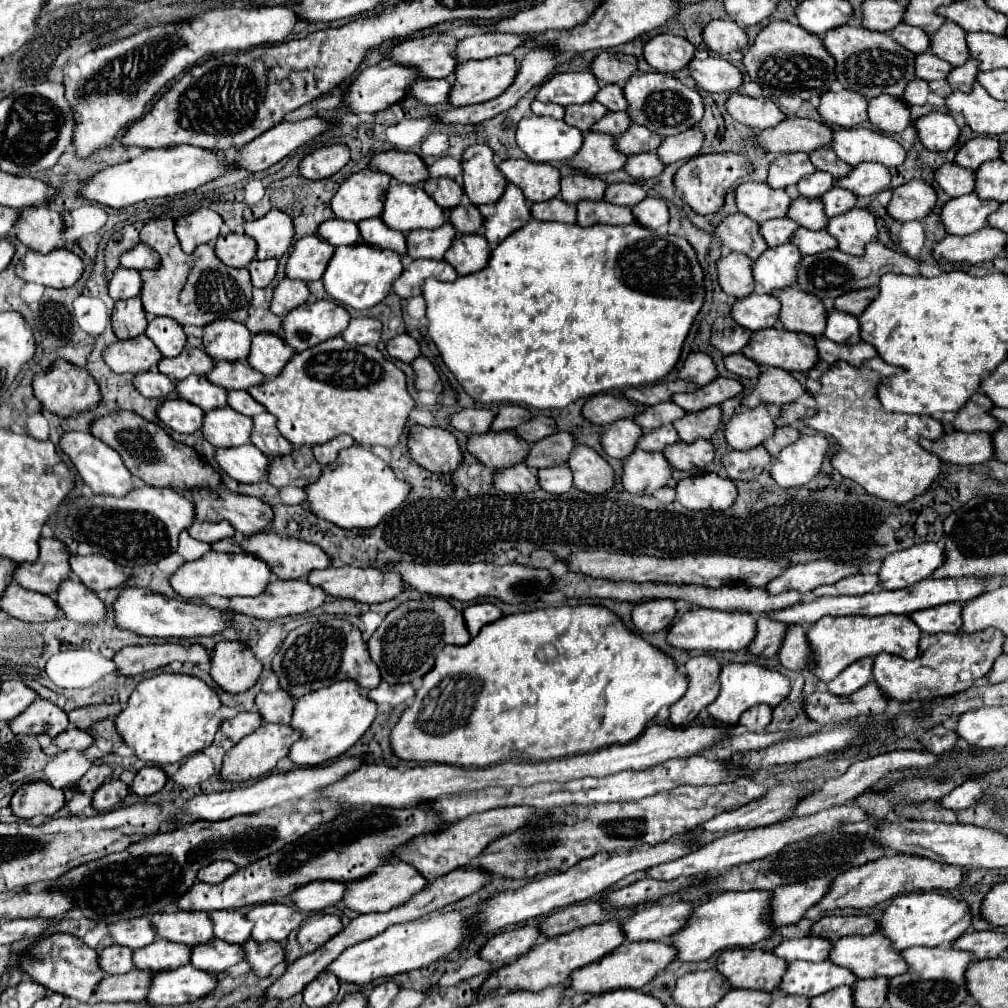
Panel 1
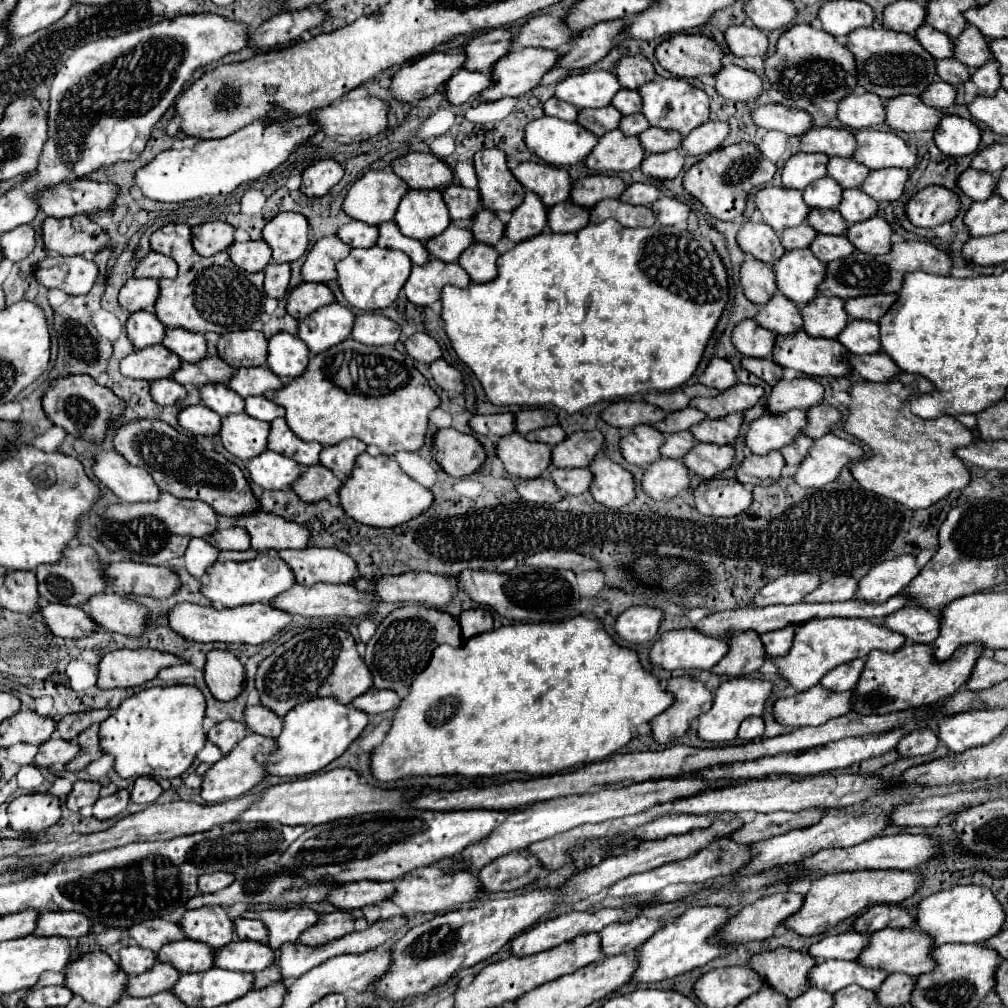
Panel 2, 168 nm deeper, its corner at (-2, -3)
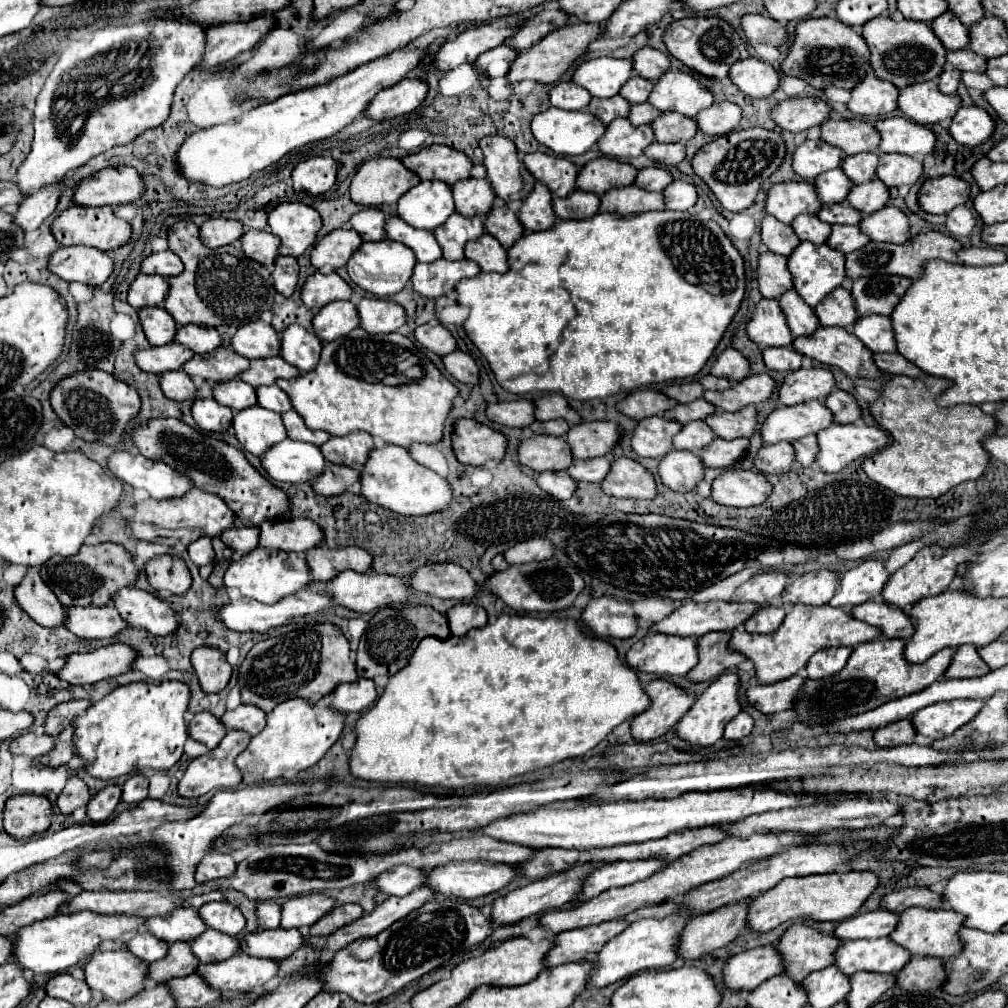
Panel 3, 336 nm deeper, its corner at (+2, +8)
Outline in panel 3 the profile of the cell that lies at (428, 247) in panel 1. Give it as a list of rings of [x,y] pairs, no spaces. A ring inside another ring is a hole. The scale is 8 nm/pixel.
[[[454,212],[442,226],[434,230],[434,236],[446,260],[462,260],[464,244],[468,240],[476,240],[482,232],[484,232],[484,226],[480,218],[466,218]]]

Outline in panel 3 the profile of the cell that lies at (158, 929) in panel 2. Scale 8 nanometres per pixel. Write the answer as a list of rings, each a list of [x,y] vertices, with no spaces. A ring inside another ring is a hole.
[[[178,908],[168,916],[146,918],[146,930],[166,940],[168,944],[174,944],[178,940],[184,940],[184,942],[194,940],[194,936],[206,930],[206,924],[200,920],[194,908]],[[190,932],[198,932],[198,934],[190,934]]]

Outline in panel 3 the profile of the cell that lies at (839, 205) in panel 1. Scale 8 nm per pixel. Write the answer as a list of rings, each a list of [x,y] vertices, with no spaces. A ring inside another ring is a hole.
[[[872,180],[866,184],[854,184],[850,188],[850,196],[846,196],[848,204],[856,208],[858,212],[862,212],[862,216],[868,216],[870,212],[876,212],[882,206],[886,206],[888,198],[890,198],[888,188],[880,180]]]

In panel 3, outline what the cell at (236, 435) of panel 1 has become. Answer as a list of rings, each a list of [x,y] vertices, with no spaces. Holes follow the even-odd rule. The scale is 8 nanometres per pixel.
[[[260,406],[238,410],[232,418],[232,428],[240,446],[254,456],[262,456],[264,450],[286,438],[280,414]]]

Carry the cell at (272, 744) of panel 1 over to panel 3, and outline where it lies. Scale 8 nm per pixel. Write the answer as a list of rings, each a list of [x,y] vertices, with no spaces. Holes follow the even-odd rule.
[[[228,730],[228,734],[224,736],[224,740],[214,748],[210,750],[208,754],[204,756],[198,756],[194,758],[184,776],[182,776],[182,782],[178,784],[178,792],[180,796],[186,796],[186,798],[198,798],[210,790],[220,790],[220,788],[238,788],[242,784],[242,774],[238,772],[238,766],[234,764],[234,760],[238,758],[238,754],[246,748],[246,744],[250,742],[250,734],[248,732],[242,732],[242,730]]]

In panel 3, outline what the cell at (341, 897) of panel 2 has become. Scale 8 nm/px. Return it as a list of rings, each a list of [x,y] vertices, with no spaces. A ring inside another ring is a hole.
[[[396,866],[394,870],[378,876],[378,880],[372,880],[372,884],[388,896],[406,896],[414,888],[420,888],[422,880],[424,880],[422,870],[408,868],[408,866]]]

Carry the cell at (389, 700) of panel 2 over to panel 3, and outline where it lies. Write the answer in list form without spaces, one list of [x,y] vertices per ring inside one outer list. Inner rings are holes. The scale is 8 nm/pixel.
[[[358,678],[352,684],[340,684],[334,690],[332,706],[340,712],[362,712],[376,702],[376,684],[366,678]]]

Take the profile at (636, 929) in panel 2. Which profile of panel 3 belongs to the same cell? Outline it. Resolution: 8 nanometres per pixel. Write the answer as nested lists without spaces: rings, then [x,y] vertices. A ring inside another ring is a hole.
[[[608,920],[586,928],[574,928],[570,932],[560,932],[556,936],[556,948],[546,956],[546,966],[592,958],[602,950],[604,944],[622,934],[628,926],[630,922],[626,920]]]

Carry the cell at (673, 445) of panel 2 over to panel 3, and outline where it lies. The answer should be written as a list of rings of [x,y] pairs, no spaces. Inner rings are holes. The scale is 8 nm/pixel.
[[[694,420],[694,422],[682,426],[682,432],[678,432],[678,436],[674,436],[672,444],[676,450],[700,452],[704,446],[710,444],[710,440],[714,440],[714,432],[702,420]]]

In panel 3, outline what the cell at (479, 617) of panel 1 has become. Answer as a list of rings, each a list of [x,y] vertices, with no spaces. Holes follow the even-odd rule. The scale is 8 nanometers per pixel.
[[[460,602],[454,608],[446,612],[448,622],[450,622],[450,632],[452,636],[464,636],[470,628],[482,628],[486,626],[486,610],[476,604],[466,604]]]

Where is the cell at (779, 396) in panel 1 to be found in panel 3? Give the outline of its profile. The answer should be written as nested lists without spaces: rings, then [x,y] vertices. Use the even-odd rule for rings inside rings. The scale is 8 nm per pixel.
[[[800,368],[788,372],[780,390],[778,400],[784,406],[800,404],[806,400],[824,400],[834,388],[834,376],[824,368]]]

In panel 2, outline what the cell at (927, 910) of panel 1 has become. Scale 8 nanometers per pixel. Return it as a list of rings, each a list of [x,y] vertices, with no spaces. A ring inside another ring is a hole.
[[[960,885],[938,891],[918,903],[916,929],[934,937],[936,945],[944,943],[984,943],[1002,931],[1006,913],[1002,903],[984,885]]]

